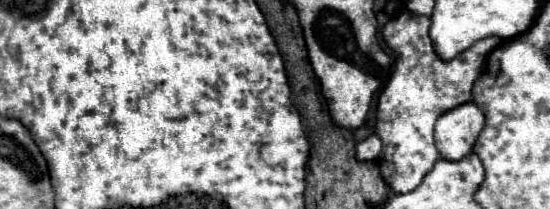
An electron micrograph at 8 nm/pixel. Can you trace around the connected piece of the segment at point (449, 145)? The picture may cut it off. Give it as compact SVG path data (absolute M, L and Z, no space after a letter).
M464 103L444 113L436 121L434 129L436 149L440 151L442 159L448 161L464 159L472 151L484 123L486 117L474 103Z

